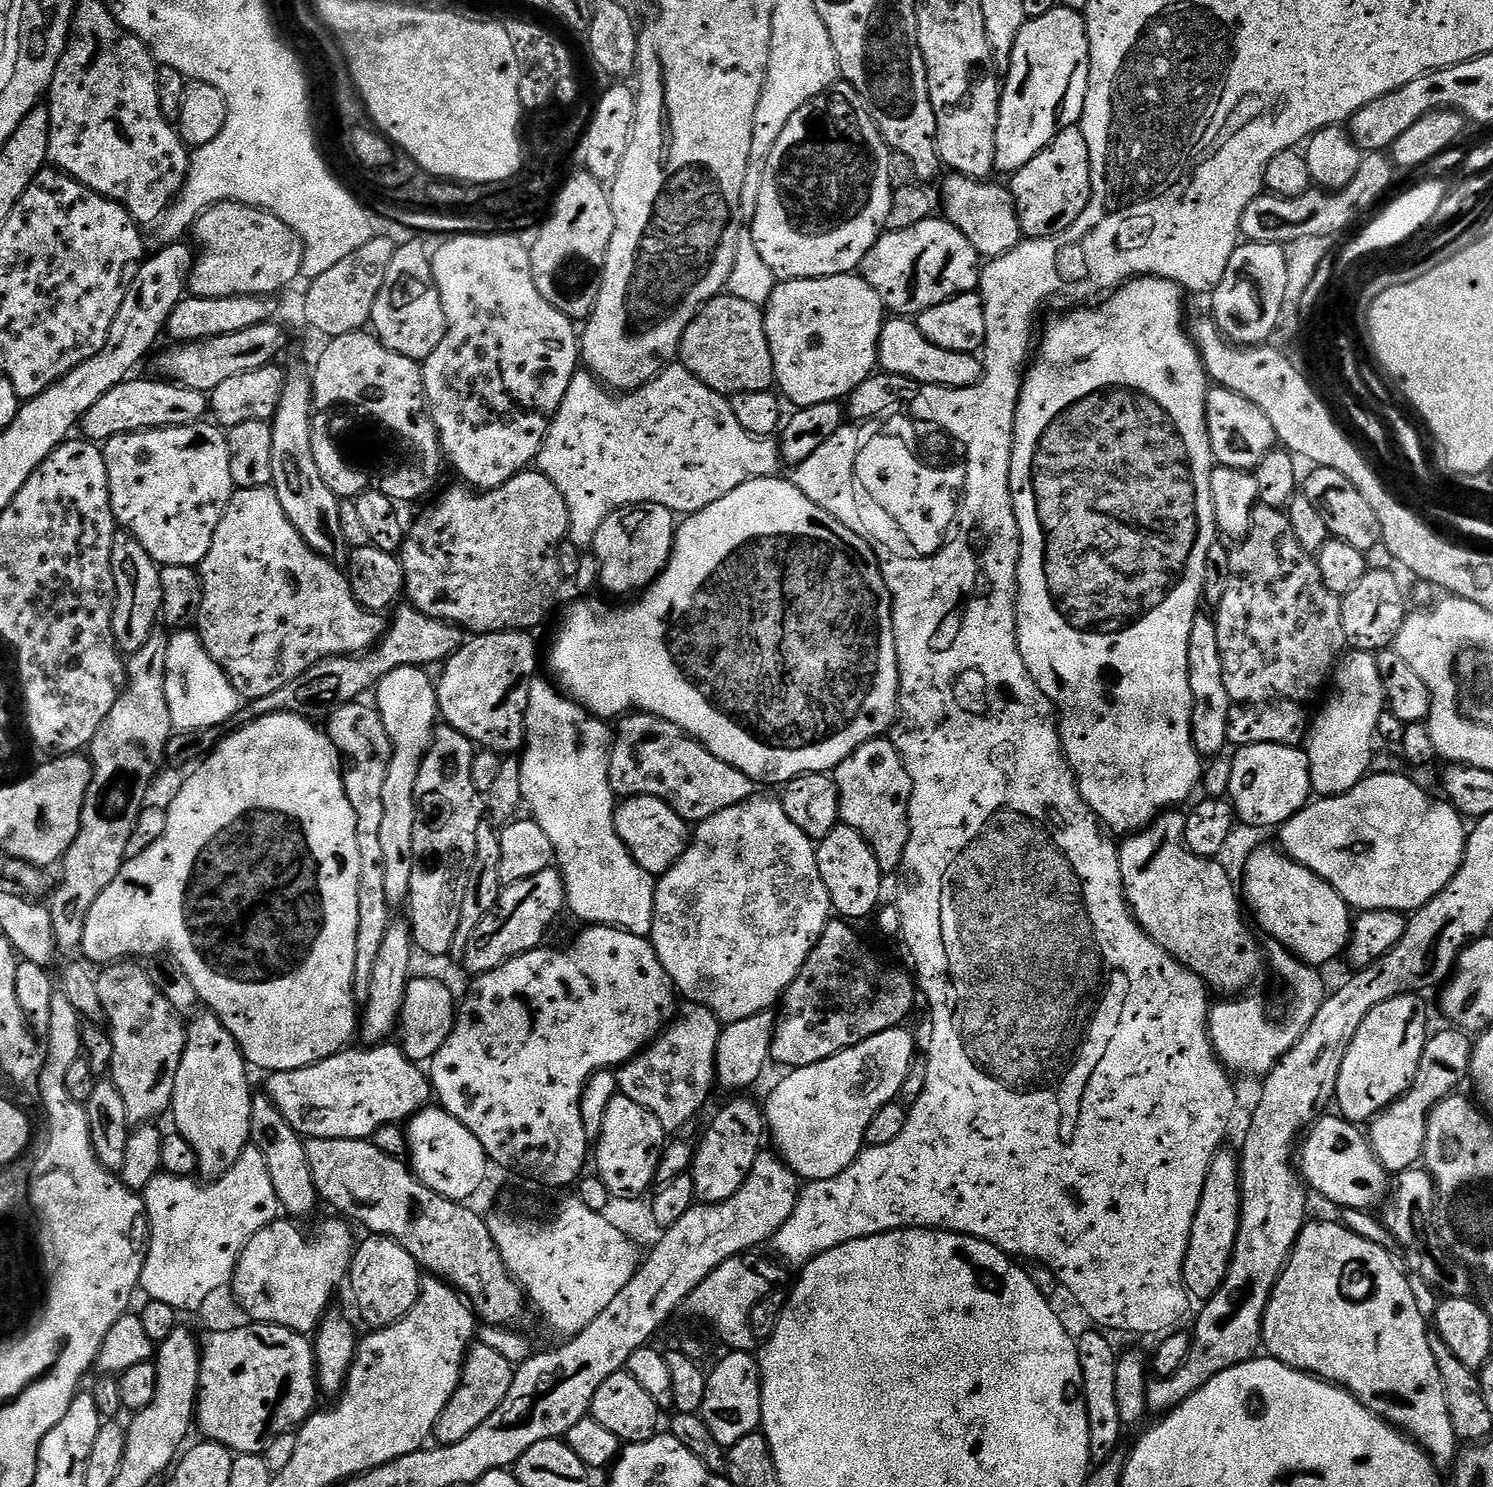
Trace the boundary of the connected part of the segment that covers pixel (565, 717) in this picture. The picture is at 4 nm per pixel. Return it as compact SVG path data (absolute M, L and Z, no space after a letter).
M537 678L530 682L530 698L524 715L526 739L519 757L523 803L532 811L529 812L531 819L542 826L546 838L550 838L554 860L566 886L567 911L585 920L583 923L588 926L621 928L635 936L651 937L656 917L656 880L634 862L616 833L618 797L608 781L613 733L599 716L593 716L551 679L548 680Z

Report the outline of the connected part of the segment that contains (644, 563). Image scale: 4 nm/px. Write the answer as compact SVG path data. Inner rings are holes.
M632 504L629 508L619 508L617 512L611 512L602 522L602 526L598 526L598 534L591 542L595 556L600 560L599 587L605 588L612 596L629 595L628 597L649 588L662 575L664 568L668 565L668 559L676 541L677 527L677 517L666 506Z

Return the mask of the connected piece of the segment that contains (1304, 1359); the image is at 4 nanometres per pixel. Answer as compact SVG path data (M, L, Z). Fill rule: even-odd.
M1314 1220L1305 1223L1304 1229L1296 1239L1296 1246L1284 1266L1284 1273L1278 1278L1270 1302L1264 1311L1263 1351L1271 1359L1282 1362L1288 1368L1296 1368L1299 1372L1307 1372L1310 1376L1319 1376L1321 1380L1345 1388L1358 1403L1366 1406L1366 1410L1370 1410L1375 1416L1381 1416L1386 1423L1400 1429L1405 1436L1415 1440L1427 1452L1437 1469L1444 1470L1444 1467L1447 1464L1449 1467L1458 1455L1458 1441L1454 1434L1454 1426L1450 1422L1450 1410L1446 1406L1446 1394L1442 1386L1442 1378L1438 1374L1438 1362L1434 1362L1434 1354L1430 1350L1428 1341L1430 1324L1429 1321L1428 1324L1424 1321L1424 1316L1420 1313L1420 1304L1416 1301L1416 1292L1412 1289L1411 1282L1404 1277L1404 1272L1396 1265L1395 1258L1382 1245L1375 1244L1374 1241L1367 1240L1366 1237L1359 1236L1358 1233L1351 1232L1340 1224L1331 1224L1328 1220Z

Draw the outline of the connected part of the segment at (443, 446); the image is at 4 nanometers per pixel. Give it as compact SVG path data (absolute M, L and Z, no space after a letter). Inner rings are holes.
M456 234L448 240L440 249L431 253L432 269L434 270L434 282L438 286L438 294L442 298L442 310L446 314L446 334L434 354L422 362L424 369L424 399L428 401L428 410L432 413L432 421L436 427L436 433L440 436L440 451L443 459L452 463L452 468L461 476L465 485L476 490L487 490L497 488L510 478L514 478L529 466L537 463L540 448L552 424L552 419L558 414L558 406L562 406L562 398L566 398L566 390L570 390L570 382L578 371L581 363L580 341L578 339L578 328L571 318L562 314L538 290L534 283L532 273L532 253L527 243L523 244L521 237L511 235L487 235Z

